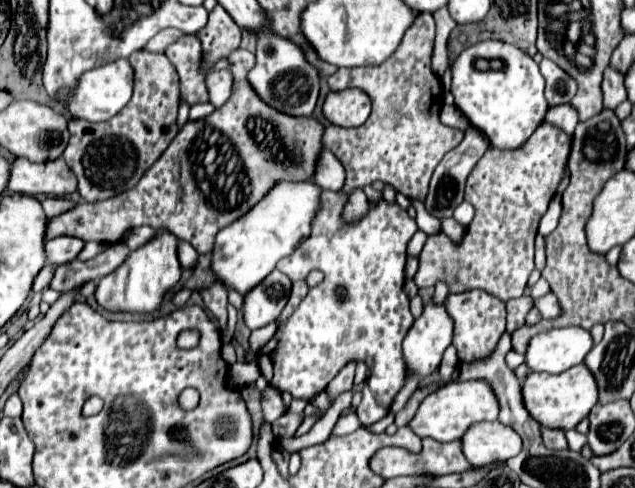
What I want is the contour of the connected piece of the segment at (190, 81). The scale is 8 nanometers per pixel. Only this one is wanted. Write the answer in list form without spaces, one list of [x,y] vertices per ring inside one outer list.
[[[181,36],[177,42],[167,46],[165,50],[167,58],[173,62],[179,80],[181,80],[181,100],[189,104],[207,102],[207,86],[205,86],[205,74],[207,70],[201,70],[201,44],[195,36]]]

